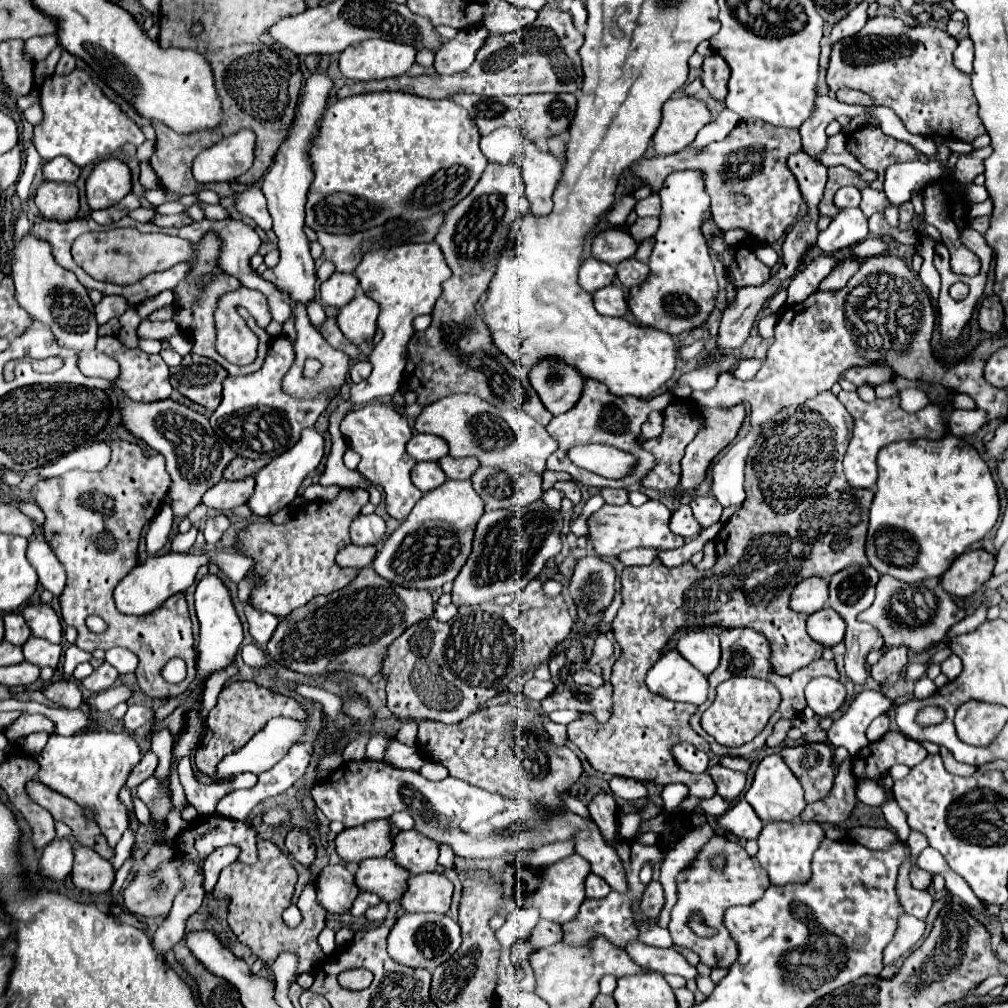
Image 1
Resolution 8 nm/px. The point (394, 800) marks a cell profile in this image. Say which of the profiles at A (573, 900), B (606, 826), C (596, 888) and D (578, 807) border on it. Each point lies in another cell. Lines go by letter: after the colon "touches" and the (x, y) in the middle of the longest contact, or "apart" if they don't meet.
A: touches (584, 859)
B: touches (598, 827)
C: touches (602, 878)
D: touches (575, 813)

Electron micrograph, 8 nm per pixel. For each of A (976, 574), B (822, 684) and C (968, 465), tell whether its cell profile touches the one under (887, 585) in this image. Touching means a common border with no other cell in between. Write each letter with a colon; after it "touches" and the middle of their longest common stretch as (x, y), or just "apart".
A: touches (945, 589)
B: apart
C: touches (907, 581)

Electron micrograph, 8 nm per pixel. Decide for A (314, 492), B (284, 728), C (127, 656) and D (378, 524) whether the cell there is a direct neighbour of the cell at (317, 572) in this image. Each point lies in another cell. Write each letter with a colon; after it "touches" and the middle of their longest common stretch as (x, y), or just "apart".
A: touches (326, 500)
B: apart
C: apart
D: touches (349, 527)

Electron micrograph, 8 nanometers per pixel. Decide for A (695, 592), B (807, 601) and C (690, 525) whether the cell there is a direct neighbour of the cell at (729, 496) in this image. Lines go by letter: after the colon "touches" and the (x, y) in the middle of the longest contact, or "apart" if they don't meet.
A: touches (745, 465)
B: apart
C: apart

